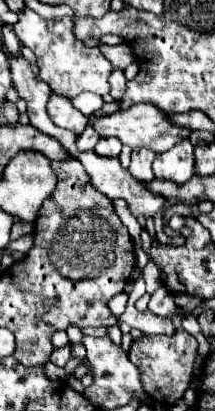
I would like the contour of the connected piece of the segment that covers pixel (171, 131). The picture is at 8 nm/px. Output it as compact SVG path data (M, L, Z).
M135 104L129 110L119 110L113 114L103 114L103 116L95 116L93 118L93 128L101 138L109 138L115 136L121 140L121 144L129 146L129 148L151 148L155 152L165 152L169 148L173 148L177 142L181 142L183 138L189 136L189 130L173 126L165 120L165 114L153 106L153 104Z

